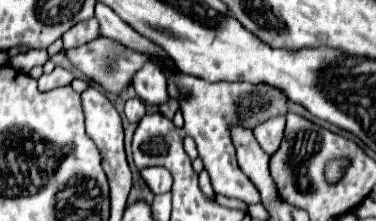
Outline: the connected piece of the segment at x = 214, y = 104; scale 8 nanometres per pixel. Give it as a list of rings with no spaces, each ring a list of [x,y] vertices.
[[[181,72],[173,78],[177,80],[177,84],[183,90],[191,92],[189,100],[185,100],[181,104],[183,118],[185,118],[183,128],[185,128],[185,134],[191,136],[197,144],[199,158],[205,164],[205,170],[211,178],[211,186],[213,186],[215,194],[237,198],[237,200],[243,200],[245,204],[257,204],[259,202],[257,188],[237,166],[235,148],[231,144],[231,136],[229,136],[229,126],[241,124],[247,128],[255,128],[257,124],[265,122],[267,118],[287,114],[287,98],[279,90],[269,88],[267,84],[259,84],[259,86],[253,86],[247,82],[207,84],[207,80],[199,80],[195,76],[187,76]]]

